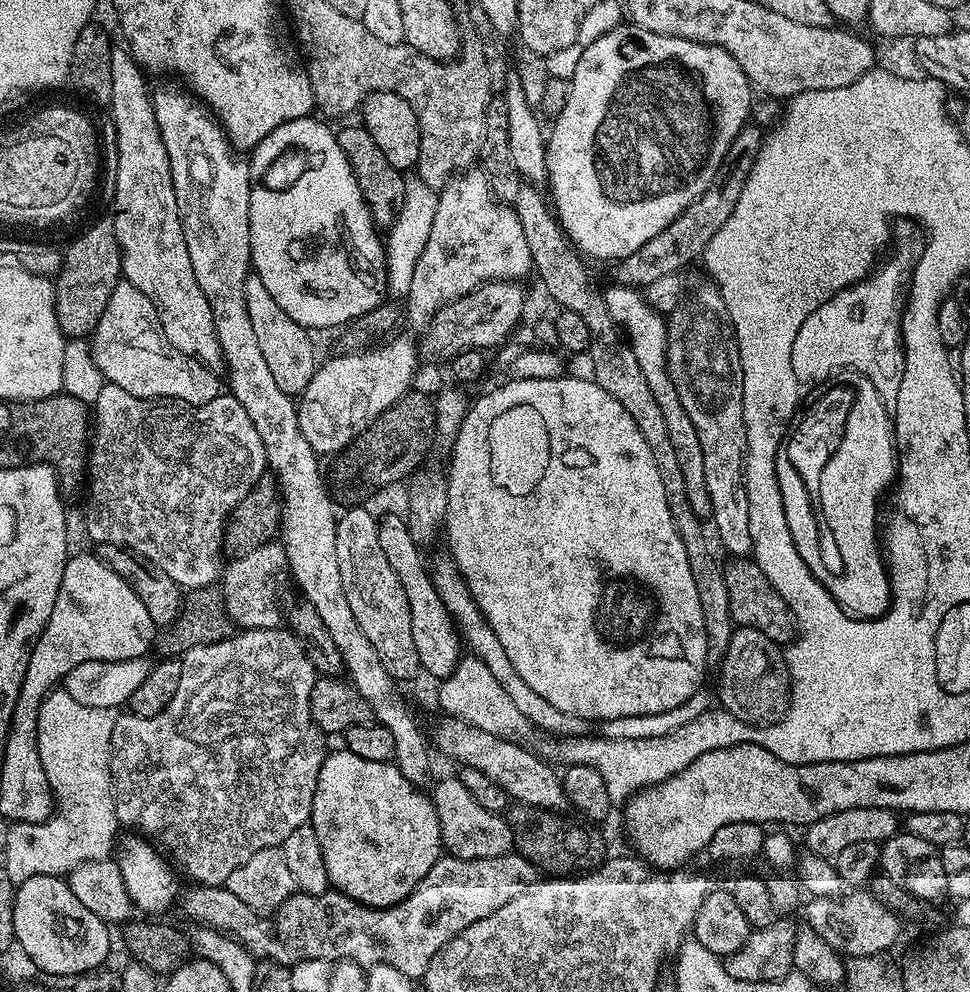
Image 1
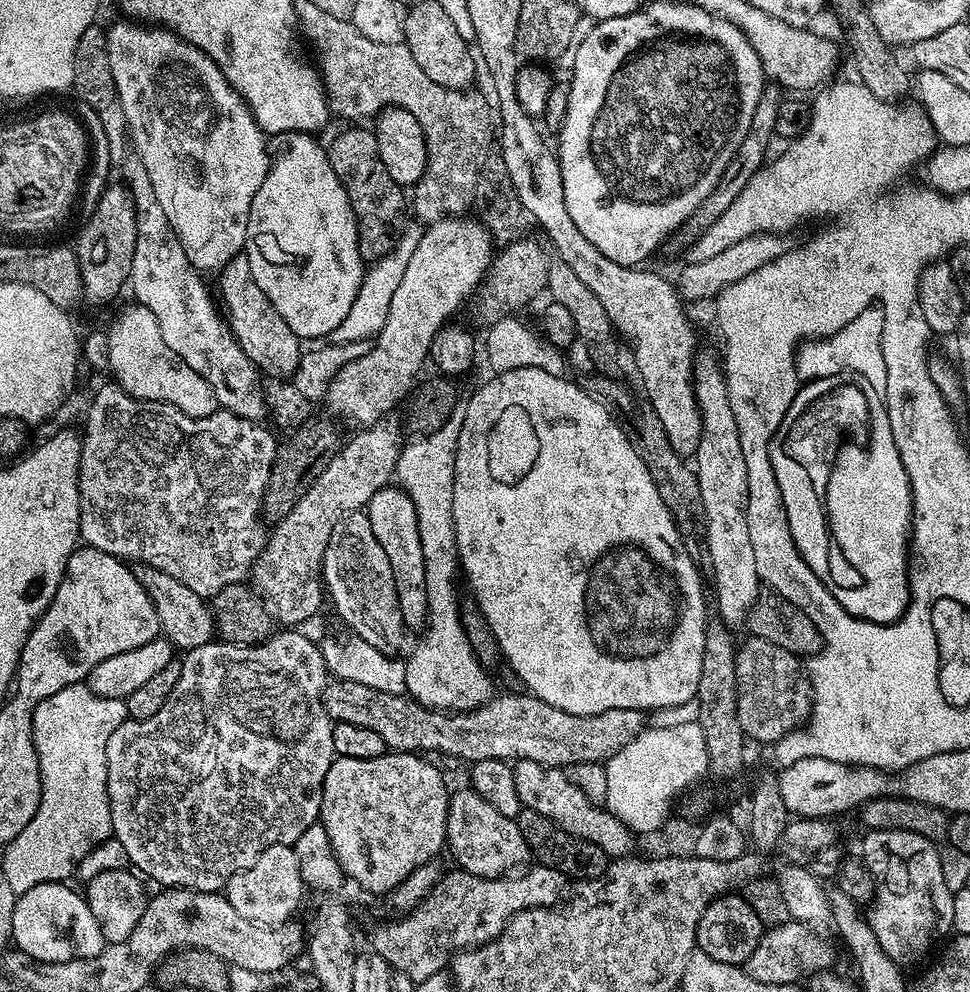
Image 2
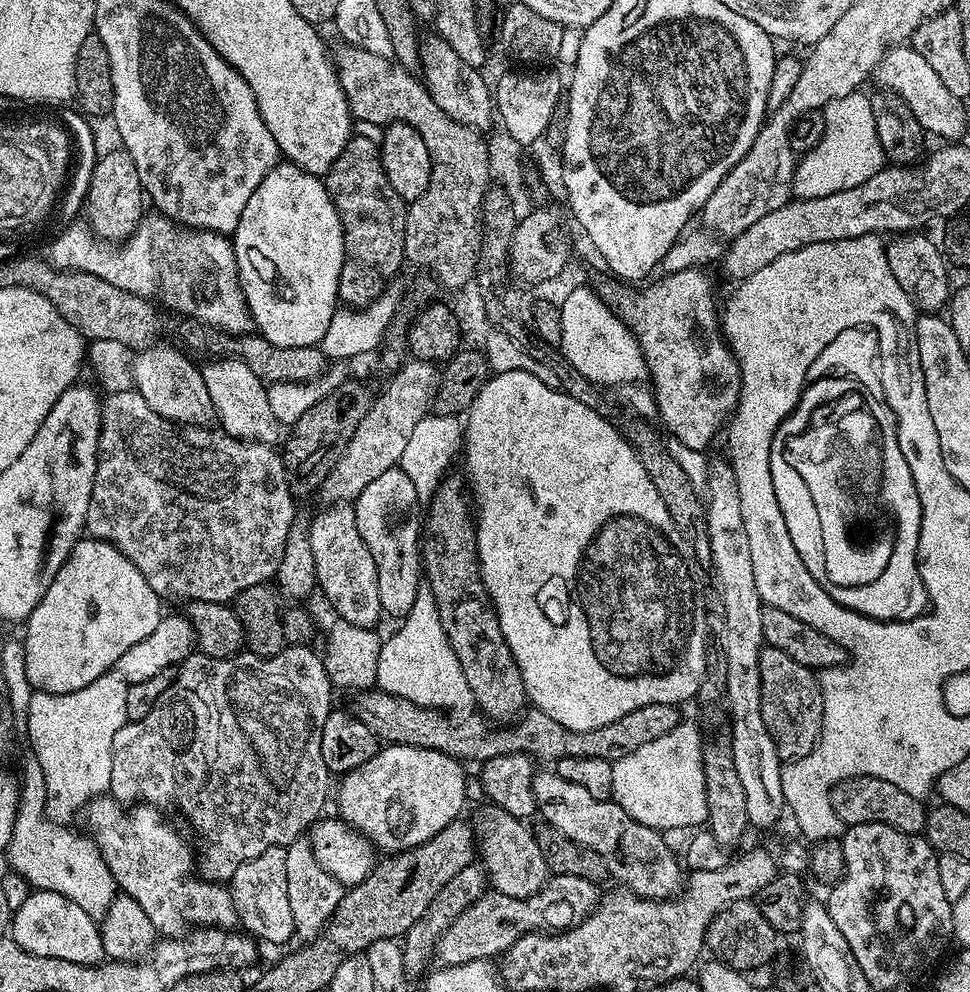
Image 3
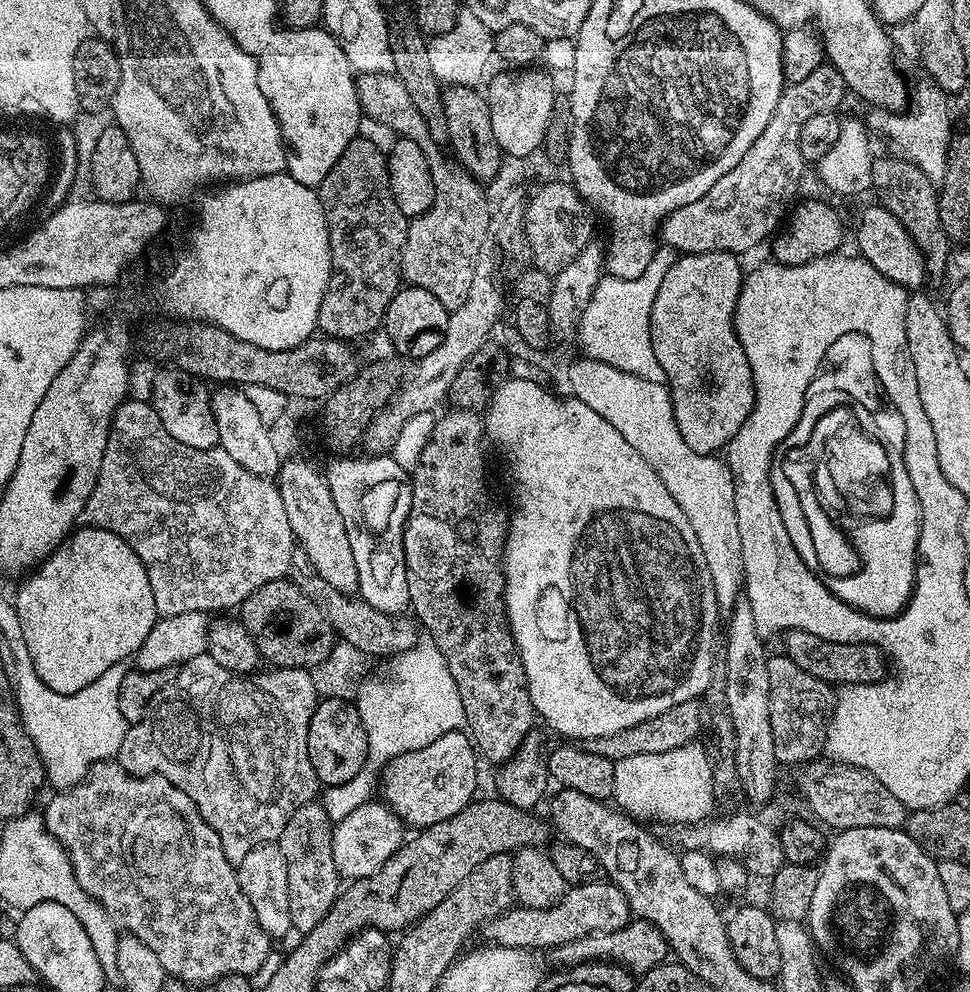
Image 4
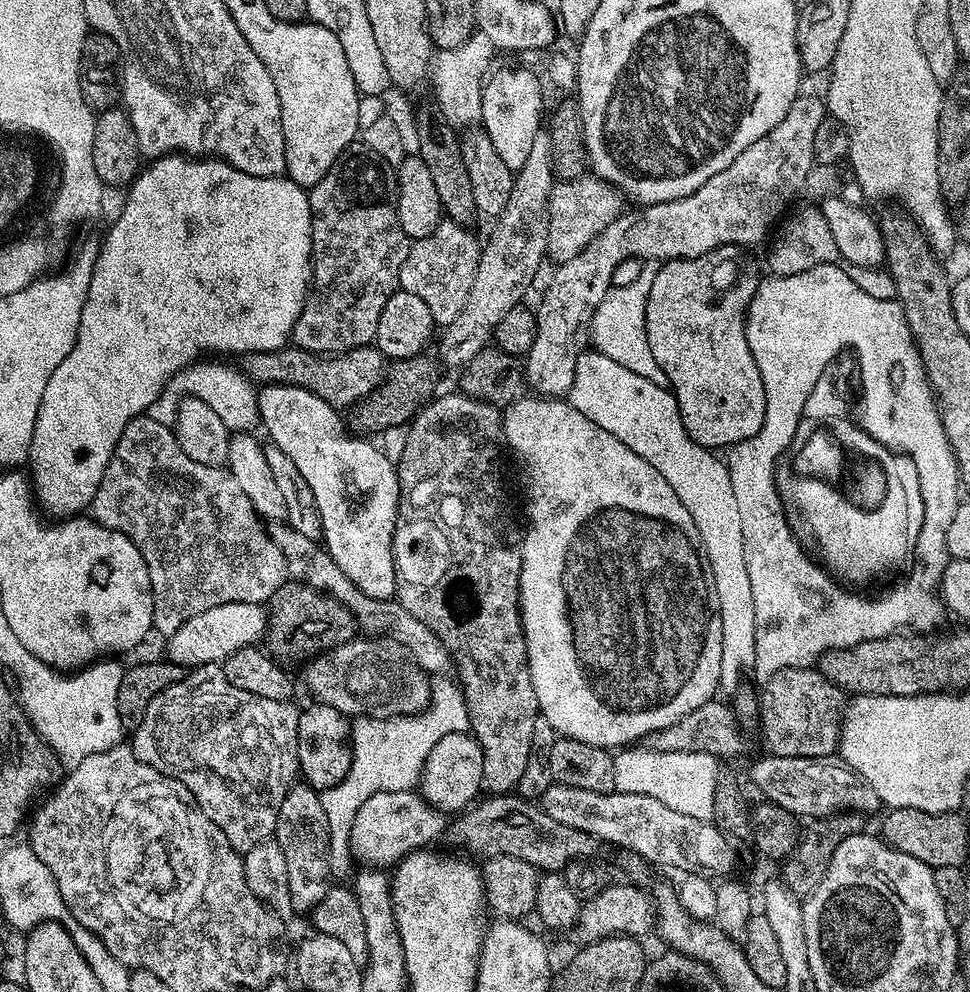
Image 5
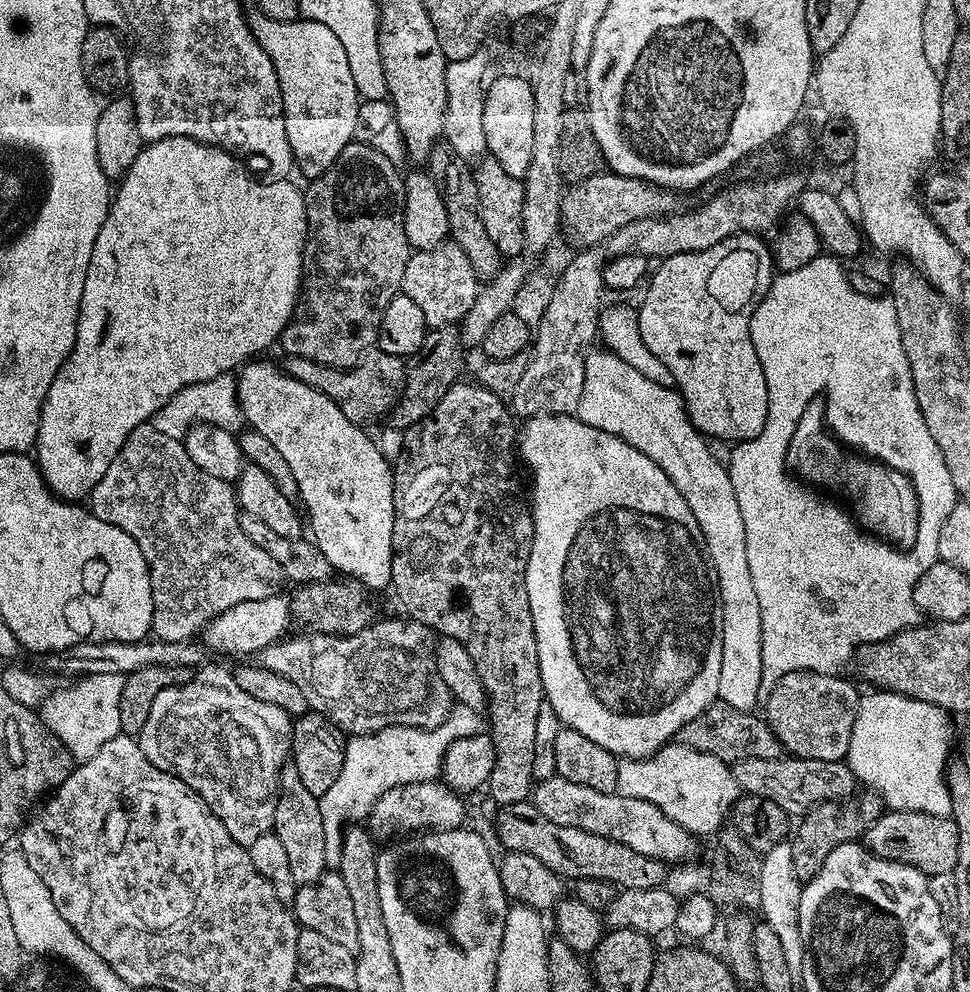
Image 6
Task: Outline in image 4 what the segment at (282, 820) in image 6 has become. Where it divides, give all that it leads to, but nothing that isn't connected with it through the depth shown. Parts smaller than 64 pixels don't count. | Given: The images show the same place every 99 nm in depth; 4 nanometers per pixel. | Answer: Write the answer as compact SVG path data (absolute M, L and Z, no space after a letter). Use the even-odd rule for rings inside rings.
M323 803L304 804L286 822L278 841L282 858L286 858L286 882L290 894L290 922L297 933L314 930L334 906L342 891L342 877L334 866L332 849L333 820L328 817Z

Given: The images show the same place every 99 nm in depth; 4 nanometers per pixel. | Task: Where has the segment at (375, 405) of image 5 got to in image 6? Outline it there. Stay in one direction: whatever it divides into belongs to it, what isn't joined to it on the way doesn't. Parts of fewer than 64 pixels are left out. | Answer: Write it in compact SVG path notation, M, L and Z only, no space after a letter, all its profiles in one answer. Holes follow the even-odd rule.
M447 324L441 328L433 328L429 331L427 343L430 345L427 349L428 356L421 355L419 359L412 362L417 364L407 365L408 383L405 384L404 393L400 395L400 400L390 413L391 427L407 430L422 418L426 418L434 410L434 406L438 406L438 402L442 402L445 394L461 379L460 371L464 368L466 346L460 340L459 327Z

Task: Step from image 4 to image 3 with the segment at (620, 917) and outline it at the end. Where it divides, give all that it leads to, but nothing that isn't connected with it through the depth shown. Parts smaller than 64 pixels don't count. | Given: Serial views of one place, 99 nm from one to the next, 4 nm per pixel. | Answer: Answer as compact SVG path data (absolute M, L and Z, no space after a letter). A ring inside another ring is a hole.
M549 875L544 888L530 898L510 898L495 890L485 891L442 934L436 944L435 963L440 966L458 966L462 962L492 960L504 955L504 951L518 938L531 932L555 934L578 926L591 914L598 903L597 885L586 882L586 878Z

